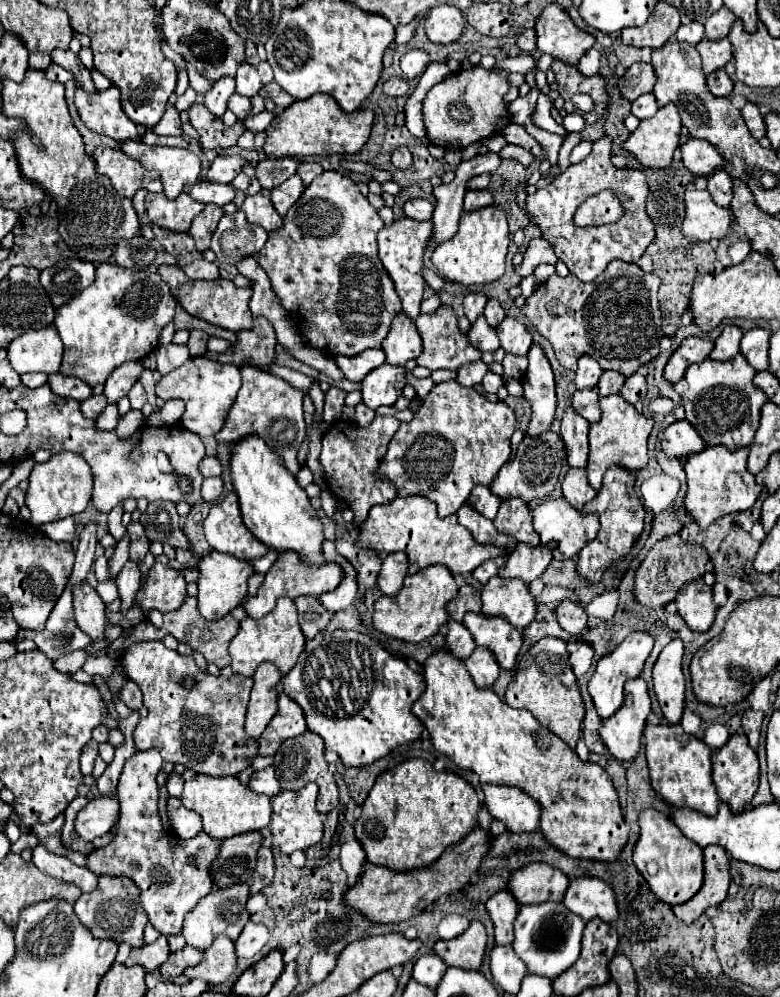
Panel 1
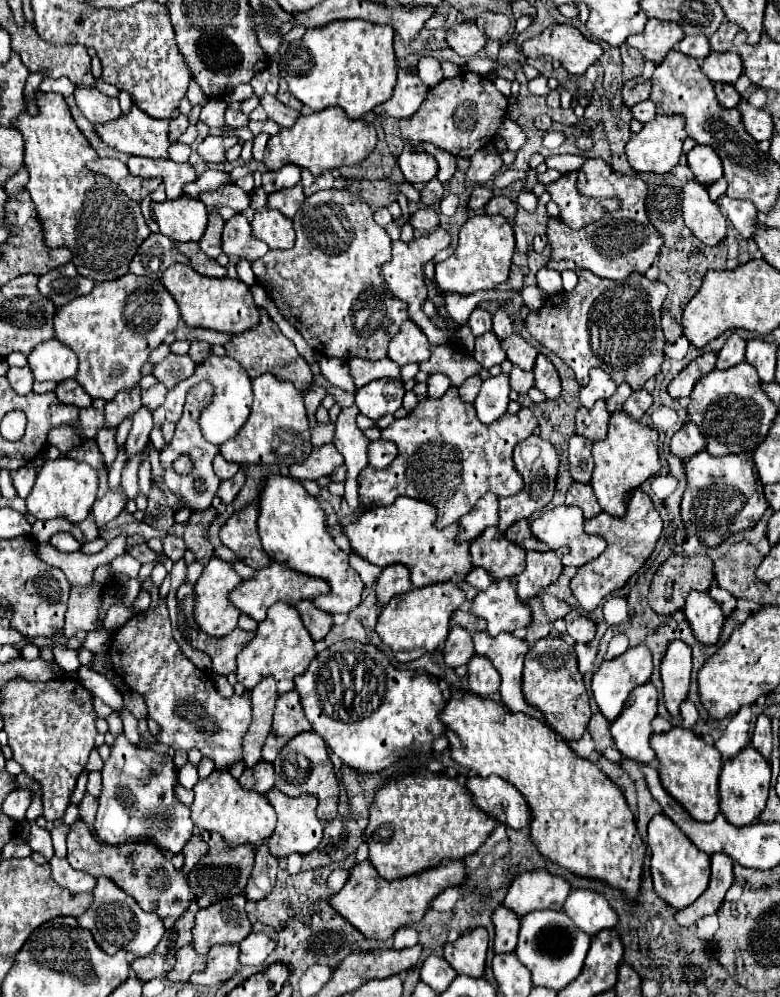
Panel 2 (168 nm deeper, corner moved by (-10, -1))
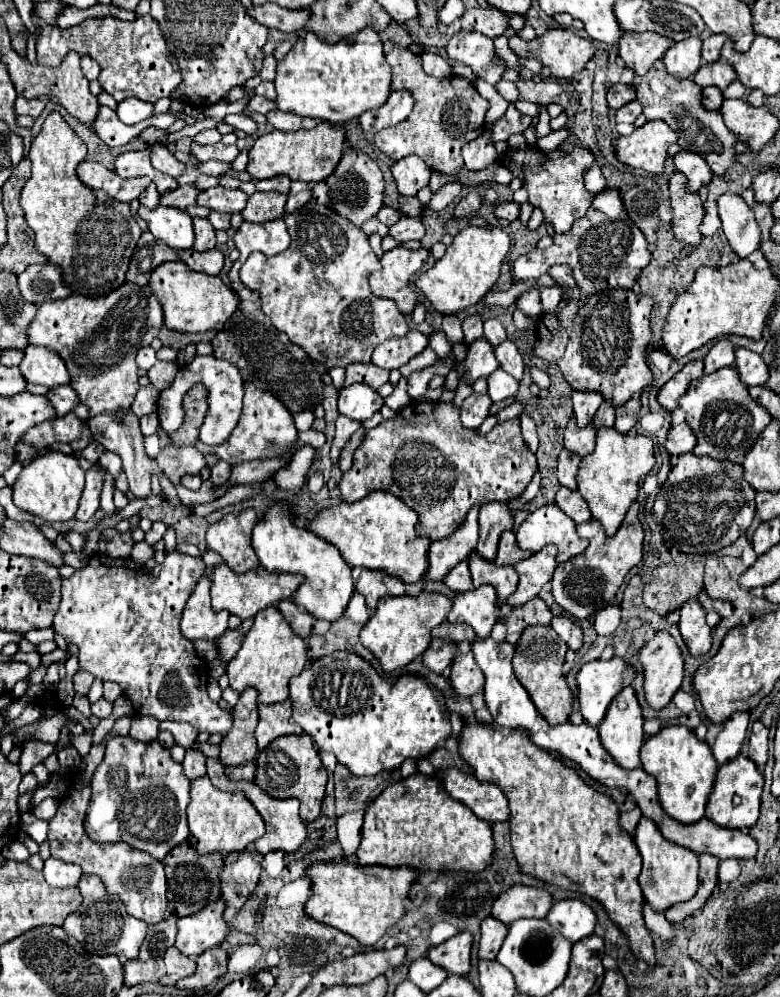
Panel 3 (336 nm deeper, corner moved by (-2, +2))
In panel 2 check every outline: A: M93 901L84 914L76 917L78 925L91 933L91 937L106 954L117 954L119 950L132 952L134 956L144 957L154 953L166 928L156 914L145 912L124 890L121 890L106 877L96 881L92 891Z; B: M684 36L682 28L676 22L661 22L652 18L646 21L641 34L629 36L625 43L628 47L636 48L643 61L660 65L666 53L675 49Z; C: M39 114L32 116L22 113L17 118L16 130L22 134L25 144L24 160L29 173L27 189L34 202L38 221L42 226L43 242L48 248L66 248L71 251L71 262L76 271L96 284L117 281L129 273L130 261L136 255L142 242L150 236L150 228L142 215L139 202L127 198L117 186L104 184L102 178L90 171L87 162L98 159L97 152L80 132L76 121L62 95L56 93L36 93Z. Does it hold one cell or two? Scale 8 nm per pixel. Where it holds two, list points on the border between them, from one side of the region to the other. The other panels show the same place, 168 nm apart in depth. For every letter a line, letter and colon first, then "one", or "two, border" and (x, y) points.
A: one
B: one
C: one

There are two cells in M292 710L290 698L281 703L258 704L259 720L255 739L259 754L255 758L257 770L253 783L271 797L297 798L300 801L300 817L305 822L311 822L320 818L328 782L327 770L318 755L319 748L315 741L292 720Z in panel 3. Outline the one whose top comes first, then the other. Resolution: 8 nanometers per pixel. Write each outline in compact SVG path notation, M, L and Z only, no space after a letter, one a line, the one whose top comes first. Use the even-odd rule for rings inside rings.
M290 698L281 703L258 704L259 720L255 739L259 751L263 751L277 737L305 733L302 727L292 720L292 710Z
M308 734L277 737L257 754L257 758L255 758L257 770L253 783L256 783L271 797L277 799L297 798L300 801L299 812L302 820L305 822L318 820L328 782L327 770L318 754L319 748Z

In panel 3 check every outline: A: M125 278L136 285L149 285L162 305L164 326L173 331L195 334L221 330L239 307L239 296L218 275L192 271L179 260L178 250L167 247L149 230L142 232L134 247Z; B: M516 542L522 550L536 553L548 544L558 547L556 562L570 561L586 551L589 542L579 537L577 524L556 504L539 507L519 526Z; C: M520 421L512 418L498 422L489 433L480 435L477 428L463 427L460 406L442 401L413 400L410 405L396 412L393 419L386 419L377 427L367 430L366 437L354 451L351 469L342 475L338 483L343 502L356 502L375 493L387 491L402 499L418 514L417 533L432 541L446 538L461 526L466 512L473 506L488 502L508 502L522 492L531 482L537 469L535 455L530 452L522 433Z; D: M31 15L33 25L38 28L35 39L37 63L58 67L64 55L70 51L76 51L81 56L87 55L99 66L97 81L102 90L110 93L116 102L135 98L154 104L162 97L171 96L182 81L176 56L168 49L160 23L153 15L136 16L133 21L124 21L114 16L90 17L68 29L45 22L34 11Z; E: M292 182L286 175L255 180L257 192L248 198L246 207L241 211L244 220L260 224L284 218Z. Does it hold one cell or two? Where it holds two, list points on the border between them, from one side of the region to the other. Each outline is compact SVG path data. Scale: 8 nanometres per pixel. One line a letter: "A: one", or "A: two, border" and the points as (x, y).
A: two, border (178, 260), (162, 262), (151, 273), (148, 279), (149, 284)
B: one
C: one
D: one
E: two, border (257, 192), (270, 191), (286, 194)

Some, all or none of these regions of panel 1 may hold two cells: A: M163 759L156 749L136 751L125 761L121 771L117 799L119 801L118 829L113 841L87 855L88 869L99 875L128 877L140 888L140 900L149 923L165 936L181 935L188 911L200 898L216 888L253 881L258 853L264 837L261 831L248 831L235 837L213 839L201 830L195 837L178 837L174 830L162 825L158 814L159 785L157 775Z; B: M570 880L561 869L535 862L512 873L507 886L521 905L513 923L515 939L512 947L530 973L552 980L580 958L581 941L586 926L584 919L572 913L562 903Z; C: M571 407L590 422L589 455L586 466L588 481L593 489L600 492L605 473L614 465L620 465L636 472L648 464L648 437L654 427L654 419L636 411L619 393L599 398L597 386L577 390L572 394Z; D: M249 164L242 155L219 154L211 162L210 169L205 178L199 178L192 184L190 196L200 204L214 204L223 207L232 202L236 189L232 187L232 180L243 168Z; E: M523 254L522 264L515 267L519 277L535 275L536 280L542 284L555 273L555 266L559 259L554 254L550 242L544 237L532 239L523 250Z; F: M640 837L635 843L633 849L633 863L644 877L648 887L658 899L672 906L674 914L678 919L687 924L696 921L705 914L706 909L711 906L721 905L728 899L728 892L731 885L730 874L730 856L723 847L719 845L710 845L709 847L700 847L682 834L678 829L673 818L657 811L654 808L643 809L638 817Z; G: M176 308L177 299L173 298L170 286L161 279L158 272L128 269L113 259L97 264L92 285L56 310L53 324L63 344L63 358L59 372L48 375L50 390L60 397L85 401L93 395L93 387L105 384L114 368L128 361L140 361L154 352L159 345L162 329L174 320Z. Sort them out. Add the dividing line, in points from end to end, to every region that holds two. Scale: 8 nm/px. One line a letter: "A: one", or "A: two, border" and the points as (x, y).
A: two, border (222, 840), (219, 847), (219, 855), (211, 863), (210, 869), (217, 887)
B: two, border (561, 901), (546, 900), (544, 902), (524, 903), (521, 905)
C: two, border (599, 398), (600, 417), (591, 424)
D: two, border (205, 178), (218, 182), (231, 184)
E: two, border (555, 265), (546, 262), (540, 263), (532, 271), (533, 274)
F: two, border (703, 848), (703, 876), (700, 888), (684, 902), (672, 906)
G: two, border (59, 372), (77, 376), (92, 387)

